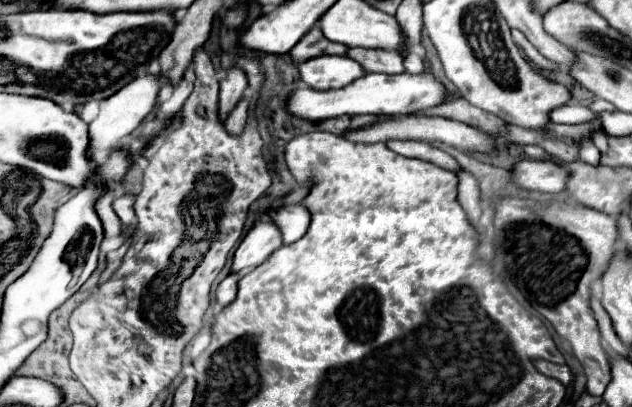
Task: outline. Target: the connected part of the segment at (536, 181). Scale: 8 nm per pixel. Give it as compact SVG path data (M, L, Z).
M521 160L513 168L513 180L527 190L539 190L539 192L561 192L567 186L569 180L567 166L559 162L535 162L535 160Z

